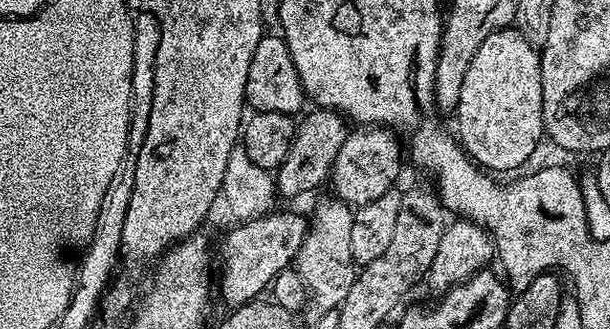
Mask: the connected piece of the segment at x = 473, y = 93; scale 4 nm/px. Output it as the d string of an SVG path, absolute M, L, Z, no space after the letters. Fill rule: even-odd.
M504 29L495 31L491 36L486 37L485 41L481 42L481 47L473 56L473 61L469 64L469 69L466 70L465 81L462 82L460 103L457 108L457 116L459 115L459 131L457 130L457 138L464 151L471 156L474 162L488 172L496 173L495 171L515 171L522 163L527 163L531 159L531 154L539 147L539 142L544 142L545 132L543 130L543 90L541 89L541 65L539 64L540 52L520 35L514 29Z

